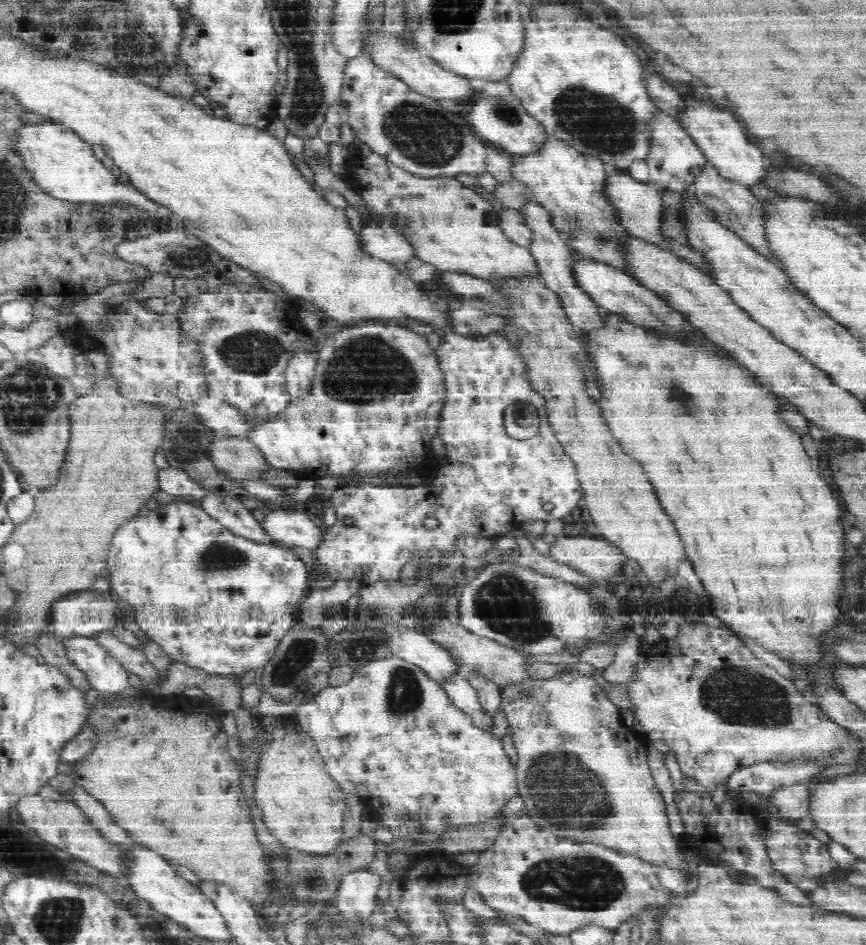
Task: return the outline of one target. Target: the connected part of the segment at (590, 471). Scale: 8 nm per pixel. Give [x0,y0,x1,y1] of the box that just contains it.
[500,276,688,586]

